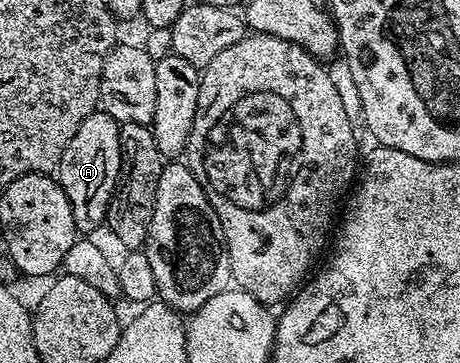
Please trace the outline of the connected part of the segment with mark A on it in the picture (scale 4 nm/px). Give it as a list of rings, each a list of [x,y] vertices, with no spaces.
[[[94,111],[87,115],[87,119],[83,119],[83,123],[79,123],[79,131],[75,131],[71,143],[67,143],[67,151],[63,151],[63,159],[59,159],[55,180],[61,184],[71,203],[78,234],[91,234],[106,224],[109,200],[113,198],[121,174],[120,130],[120,124],[111,115],[104,111]]]

